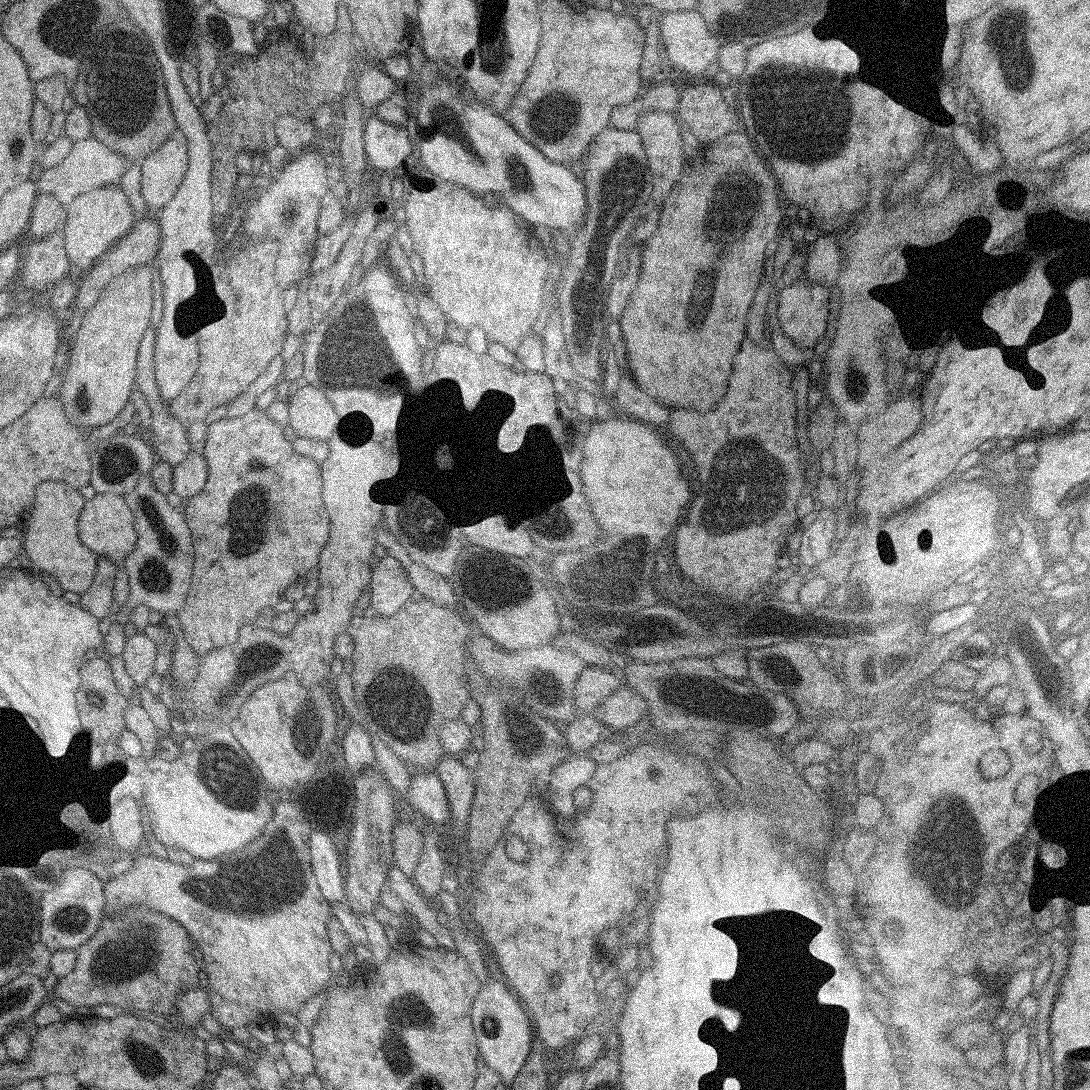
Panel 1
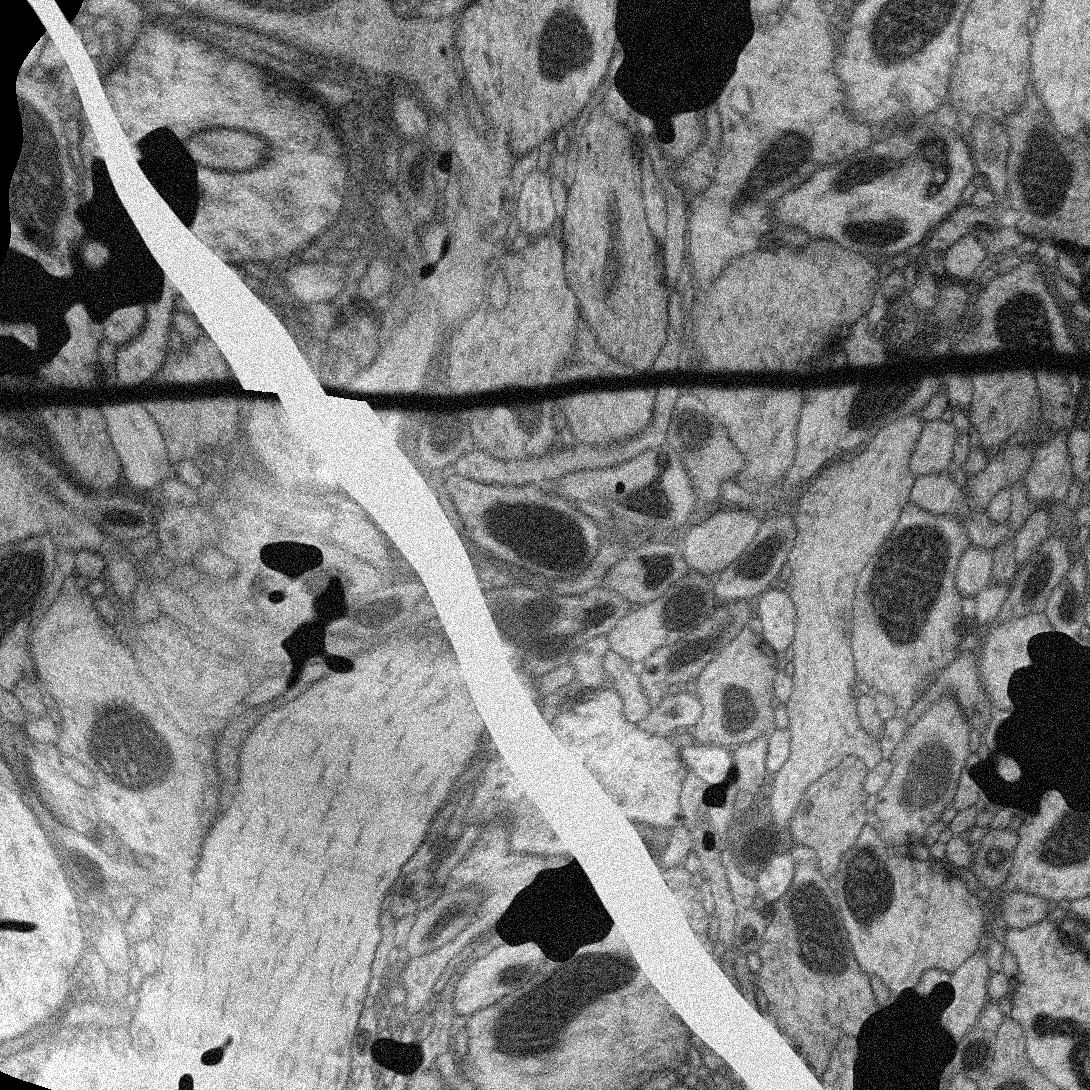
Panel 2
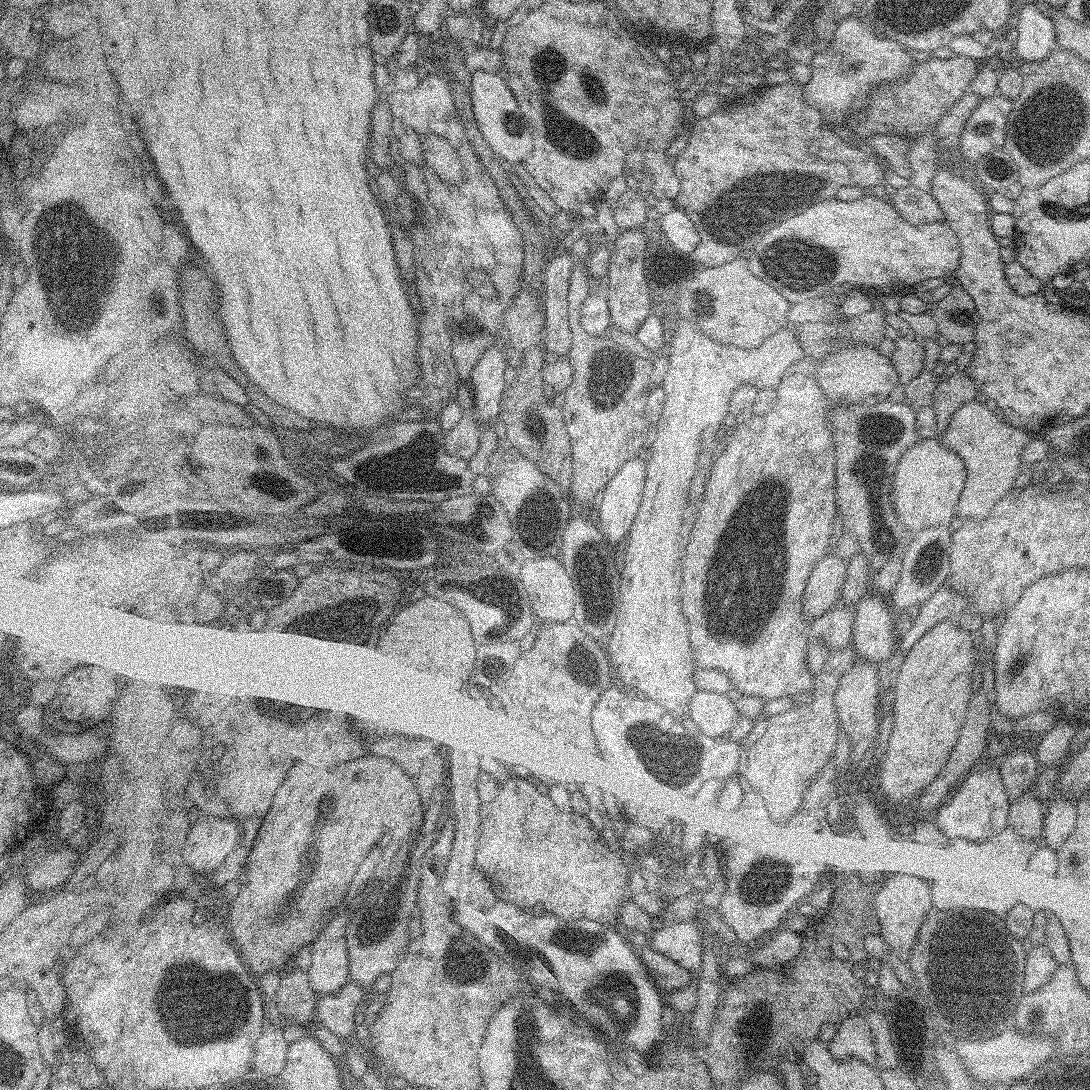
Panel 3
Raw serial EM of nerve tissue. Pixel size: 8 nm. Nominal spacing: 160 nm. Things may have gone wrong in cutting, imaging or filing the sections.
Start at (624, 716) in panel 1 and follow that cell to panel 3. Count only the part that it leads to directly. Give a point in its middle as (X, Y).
(463, 440)

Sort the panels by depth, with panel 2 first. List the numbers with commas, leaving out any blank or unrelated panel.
2, 3, 1

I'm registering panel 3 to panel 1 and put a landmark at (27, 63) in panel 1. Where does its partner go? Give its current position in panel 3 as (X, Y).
(1070, 982)

